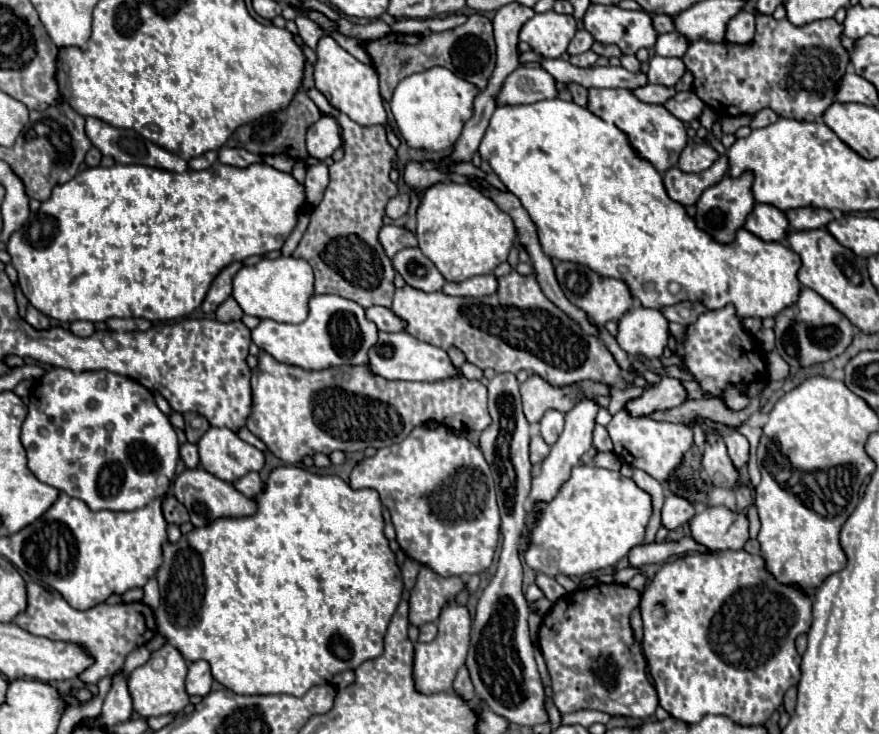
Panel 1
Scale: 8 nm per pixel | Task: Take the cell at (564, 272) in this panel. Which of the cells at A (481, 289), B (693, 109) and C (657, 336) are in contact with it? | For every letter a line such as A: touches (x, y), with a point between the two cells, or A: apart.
A: apart
B: apart
C: touches (625, 313)

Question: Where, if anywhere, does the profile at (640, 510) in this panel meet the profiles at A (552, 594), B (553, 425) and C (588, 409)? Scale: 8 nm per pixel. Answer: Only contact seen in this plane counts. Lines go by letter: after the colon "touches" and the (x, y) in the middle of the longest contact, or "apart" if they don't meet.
A: touches (546, 574)
B: apart
C: touches (559, 489)

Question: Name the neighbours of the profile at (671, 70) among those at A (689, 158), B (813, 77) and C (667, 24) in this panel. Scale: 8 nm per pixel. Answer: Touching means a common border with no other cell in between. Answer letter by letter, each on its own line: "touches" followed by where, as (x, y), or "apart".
A: apart
B: touches (685, 65)
C: apart

